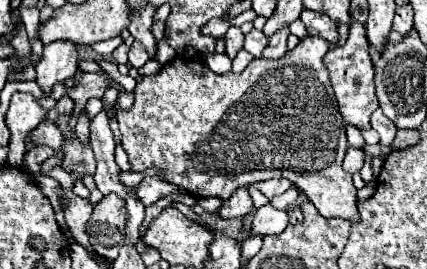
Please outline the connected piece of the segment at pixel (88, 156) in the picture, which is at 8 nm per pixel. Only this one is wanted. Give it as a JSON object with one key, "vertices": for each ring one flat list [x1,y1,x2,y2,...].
{"vertices":[[64,113,60,115,54,123,60,127,62,135,64,135,64,145,60,147,60,151,64,153,62,157,62,169,68,173,74,173,80,180,84,175,93,176,96,171,96,159,94,159,94,151,90,145,84,145,78,141,76,133,68,127,72,113]]}

